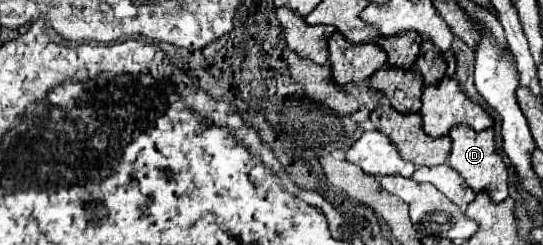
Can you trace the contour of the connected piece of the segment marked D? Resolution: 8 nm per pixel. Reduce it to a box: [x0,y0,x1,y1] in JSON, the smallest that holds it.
[449,124,507,202]

